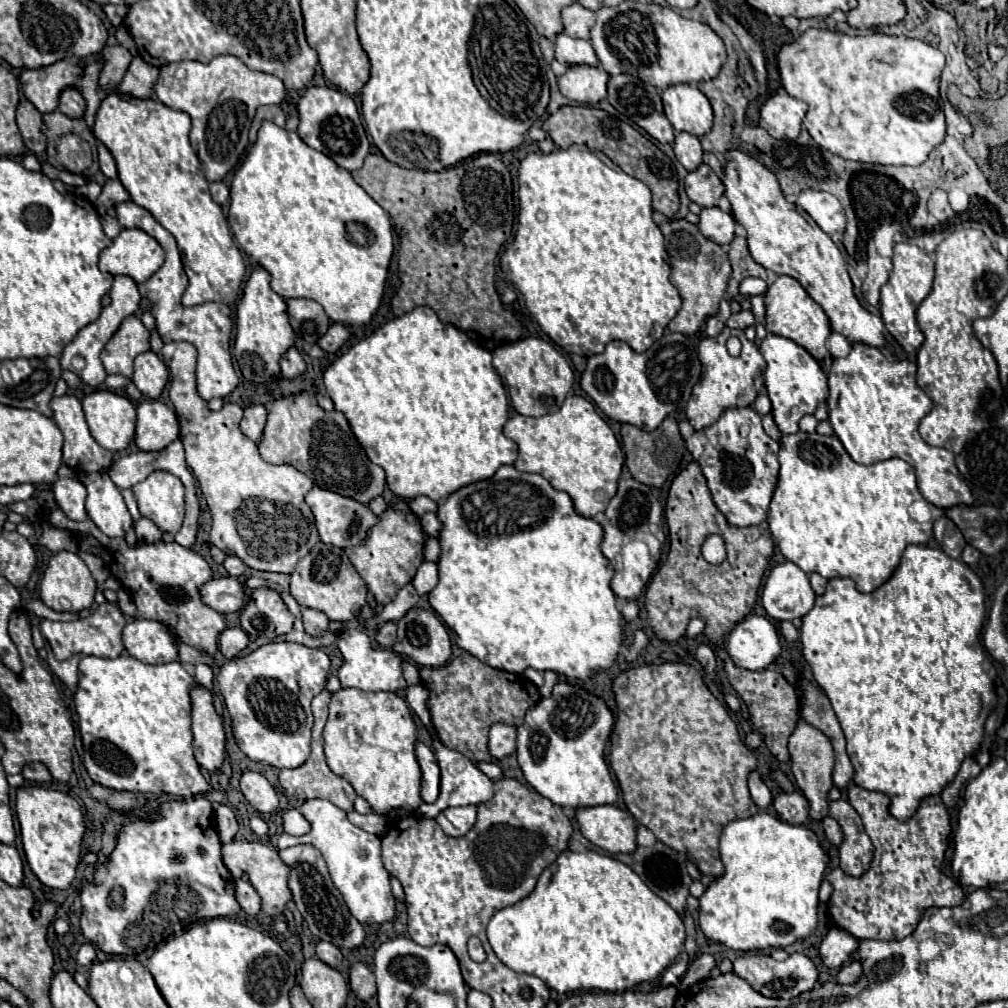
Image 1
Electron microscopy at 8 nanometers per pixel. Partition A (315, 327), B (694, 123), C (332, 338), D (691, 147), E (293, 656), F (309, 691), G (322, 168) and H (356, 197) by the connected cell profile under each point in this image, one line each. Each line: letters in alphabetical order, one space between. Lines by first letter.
A
B
C
D
E F
G H

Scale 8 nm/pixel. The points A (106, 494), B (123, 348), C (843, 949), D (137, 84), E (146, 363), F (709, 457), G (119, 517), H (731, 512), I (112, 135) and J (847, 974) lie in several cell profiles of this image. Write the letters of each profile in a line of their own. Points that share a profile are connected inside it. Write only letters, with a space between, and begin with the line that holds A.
A G
B
C
D
E
F H
I
J

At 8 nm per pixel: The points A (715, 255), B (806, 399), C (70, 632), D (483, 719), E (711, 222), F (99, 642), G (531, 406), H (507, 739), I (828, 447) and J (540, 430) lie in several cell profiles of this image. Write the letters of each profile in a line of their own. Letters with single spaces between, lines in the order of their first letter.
A
B
C F
D
E
G
H
I
J

